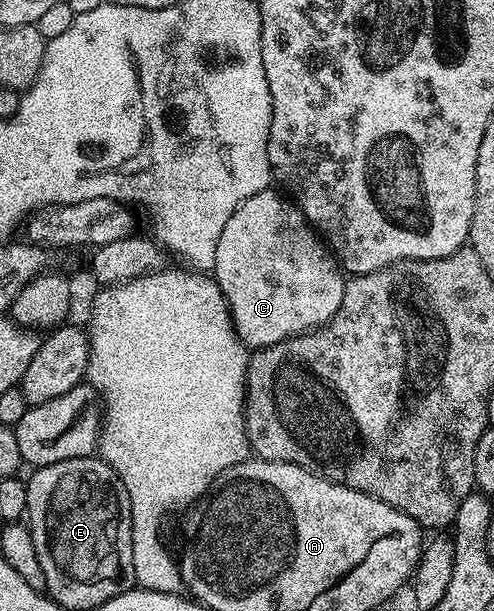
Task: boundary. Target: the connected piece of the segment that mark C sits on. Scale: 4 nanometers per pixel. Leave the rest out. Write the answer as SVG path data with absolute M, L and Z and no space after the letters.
M268 188L251 196L229 218L216 248L213 277L221 288L239 339L248 348L272 346L309 330L318 330L341 308L345 274L303 211L280 191Z

